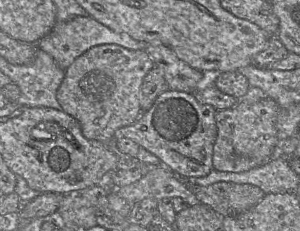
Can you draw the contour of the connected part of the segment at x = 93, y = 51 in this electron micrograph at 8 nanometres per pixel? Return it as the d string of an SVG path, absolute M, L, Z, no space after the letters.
M116 44L97 45L77 57L65 69L56 99L61 110L75 118L88 140L114 141L118 130L142 115L140 89L154 62L144 50L130 50Z

